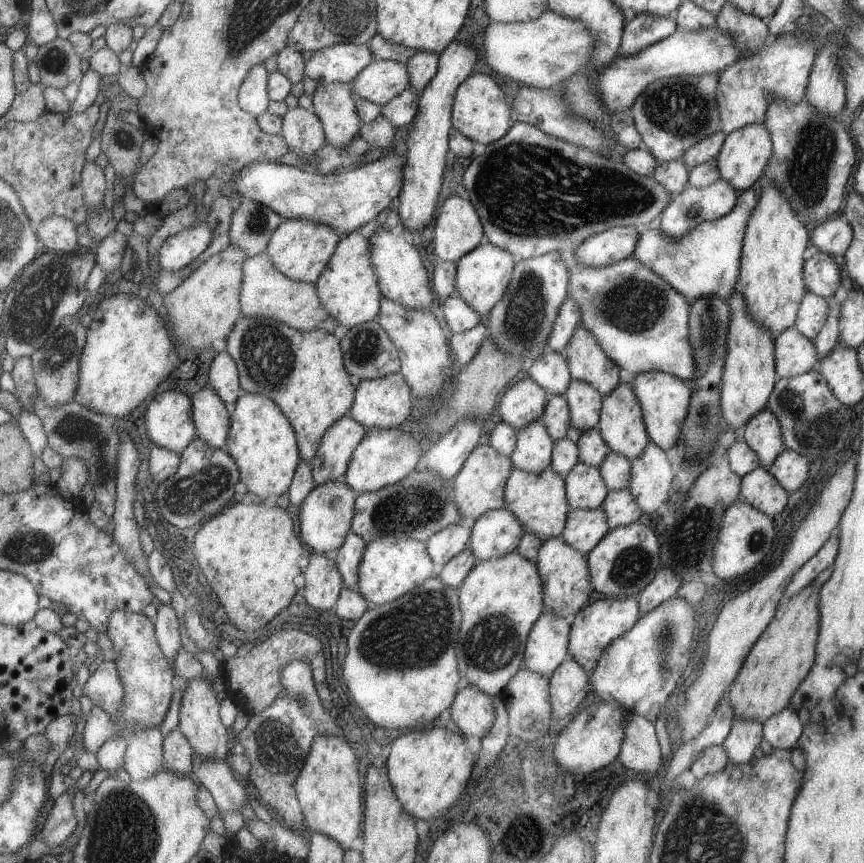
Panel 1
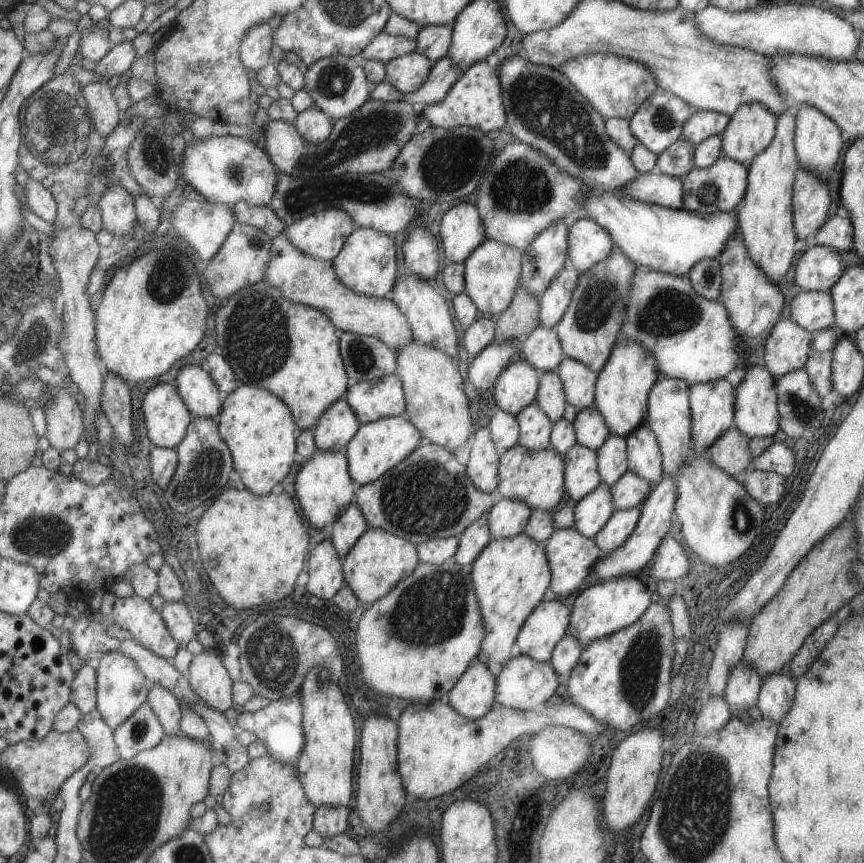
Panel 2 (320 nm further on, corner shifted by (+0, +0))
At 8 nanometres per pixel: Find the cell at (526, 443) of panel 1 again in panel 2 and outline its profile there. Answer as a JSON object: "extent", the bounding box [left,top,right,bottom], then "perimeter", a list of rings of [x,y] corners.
{"extent":[516,402,552,451],"perimeter":[[[536,402],[524,406],[516,415],[516,421],[519,445],[534,451],[550,447],[552,422]]]}

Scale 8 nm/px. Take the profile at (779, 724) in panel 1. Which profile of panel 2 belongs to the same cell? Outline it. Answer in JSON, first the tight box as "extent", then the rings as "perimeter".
{"extent":[756,670,795,722],"perimeter":[[[779,670],[760,681],[756,706],[763,717],[778,722],[785,716],[794,697],[795,678]]]}

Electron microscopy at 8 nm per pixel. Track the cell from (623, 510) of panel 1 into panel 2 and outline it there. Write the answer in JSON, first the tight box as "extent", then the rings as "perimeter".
{"extent":[610,471,652,510],"perimeter":[[[625,471],[610,487],[614,510],[640,506],[652,486],[634,472]]]}

